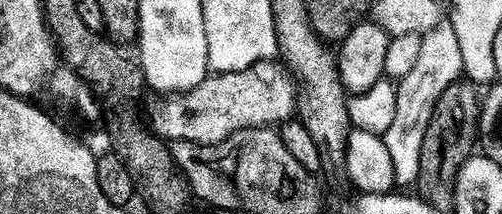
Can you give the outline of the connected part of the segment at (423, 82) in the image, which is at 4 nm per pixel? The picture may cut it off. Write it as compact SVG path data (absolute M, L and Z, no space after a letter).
M444 19L440 21L433 29L425 33L420 38L420 41L421 47L411 71L404 77L399 89L398 87L396 88L393 120L388 131L383 135L385 147L397 171L402 170L404 165L409 161L409 151L403 154L401 151L408 149L421 150L425 142L427 127L433 118L434 107L437 106L439 99L442 98L443 93L447 91L449 86L453 86L455 82L462 78L465 70L463 67L462 51L459 48L459 39L455 35L452 20Z

